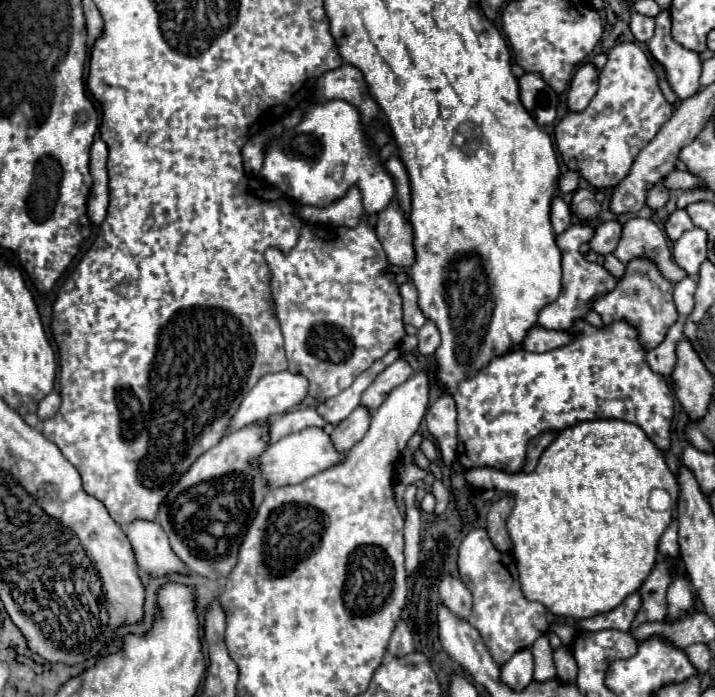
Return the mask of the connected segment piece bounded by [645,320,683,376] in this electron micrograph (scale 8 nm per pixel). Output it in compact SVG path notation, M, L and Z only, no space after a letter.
M677 320L669 328L665 340L657 348L649 350L647 356L645 356L645 360L647 360L647 364L649 364L649 368L653 372L657 372L661 376L669 376L673 372L673 366L675 366L675 344L681 338L683 338L683 324Z

